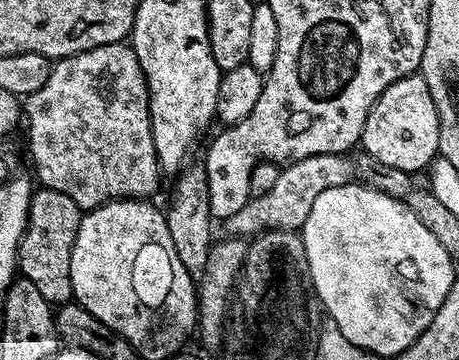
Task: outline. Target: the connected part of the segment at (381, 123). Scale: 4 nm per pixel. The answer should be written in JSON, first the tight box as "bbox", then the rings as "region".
{"bbox":[359,72,439,175],"region":[[[415,72],[410,77],[399,79],[387,87],[379,95],[379,99],[371,107],[367,115],[367,123],[363,123],[363,131],[359,142],[360,148],[369,156],[373,156],[380,163],[387,163],[390,167],[397,167],[412,175],[428,170],[429,165],[439,153],[439,115],[435,111],[435,99],[431,99],[431,91],[422,79],[420,72]]]}

